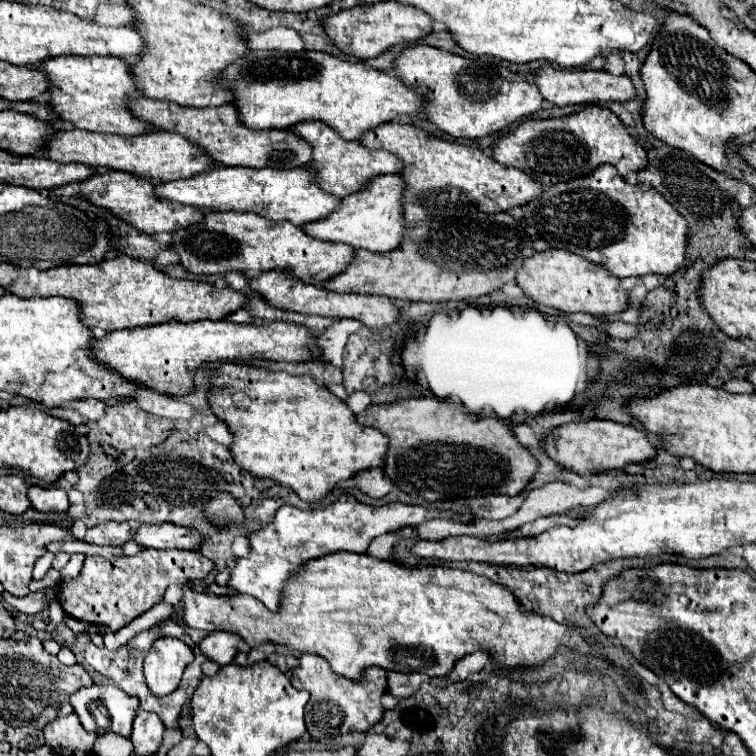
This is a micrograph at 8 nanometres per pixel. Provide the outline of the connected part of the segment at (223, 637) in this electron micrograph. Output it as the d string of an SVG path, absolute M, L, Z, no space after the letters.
M226 631L208 633L198 647L208 659L216 661L218 665L230 665L238 653L244 653L244 649L250 649L240 637L228 635Z

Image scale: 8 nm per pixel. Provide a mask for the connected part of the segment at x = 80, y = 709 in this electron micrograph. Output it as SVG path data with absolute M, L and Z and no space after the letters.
M92 685L72 695L74 711L86 731L104 735L108 731L122 737L132 735L132 721L138 713L138 699L126 695L116 685Z

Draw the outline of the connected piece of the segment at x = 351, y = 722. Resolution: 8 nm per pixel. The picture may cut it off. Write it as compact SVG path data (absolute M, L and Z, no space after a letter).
M302 655L300 667L290 671L290 681L296 689L310 693L310 701L306 705L306 729L314 741L336 739L352 731L368 731L384 715L384 707L380 703L388 687L384 669L372 667L366 671L366 677L356 683L332 673L324 659L316 655Z

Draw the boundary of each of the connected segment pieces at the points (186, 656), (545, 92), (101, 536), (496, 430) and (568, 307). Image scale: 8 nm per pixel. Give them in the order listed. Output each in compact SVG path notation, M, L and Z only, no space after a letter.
M160 637L152 643L150 653L144 659L146 685L154 695L170 695L186 669L194 661L192 649L176 637Z
M542 65L534 73L534 85L540 95L558 105L584 105L584 103L606 103L606 101L628 101L634 97L634 87L626 75L612 75L606 71L572 71L572 69L554 69L550 65Z
M102 523L86 531L86 543L94 545L124 545L136 533L132 523Z
M406 399L394 403L372 403L366 411L356 413L356 421L366 427L382 431L390 443L384 457L384 473L392 483L412 495L420 495L426 501L440 499L460 499L460 497L478 497L478 495L518 495L532 475L536 473L536 459L524 449L516 437L510 433L508 425L494 417L472 417L464 411L458 411L448 401L440 399Z
M548 249L538 251L530 259L526 259L516 271L516 283L534 303L554 307L564 313L590 313L590 315L614 315L628 307L626 291L620 287L618 277L608 275L602 267L580 259L580 255L572 255L564 249Z

